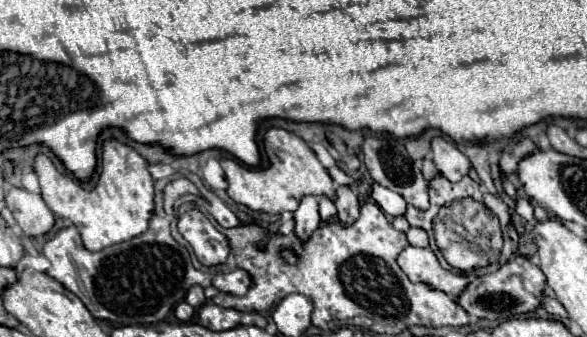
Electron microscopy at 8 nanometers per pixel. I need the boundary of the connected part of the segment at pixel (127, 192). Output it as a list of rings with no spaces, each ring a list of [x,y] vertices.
[[[113,140],[105,142],[103,172],[97,186],[89,192],[81,188],[79,182],[73,182],[73,178],[57,172],[47,156],[35,158],[35,172],[41,182],[41,196],[45,204],[55,212],[55,216],[73,222],[83,238],[85,248],[91,252],[141,236],[149,226],[155,208],[153,178],[147,170],[147,162],[125,144]]]

